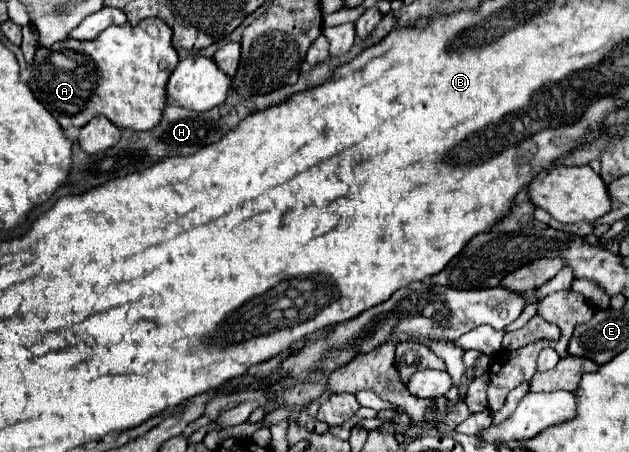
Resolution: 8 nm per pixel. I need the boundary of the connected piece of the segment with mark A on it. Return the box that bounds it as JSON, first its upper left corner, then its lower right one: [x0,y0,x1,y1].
[29,18,179,130]

